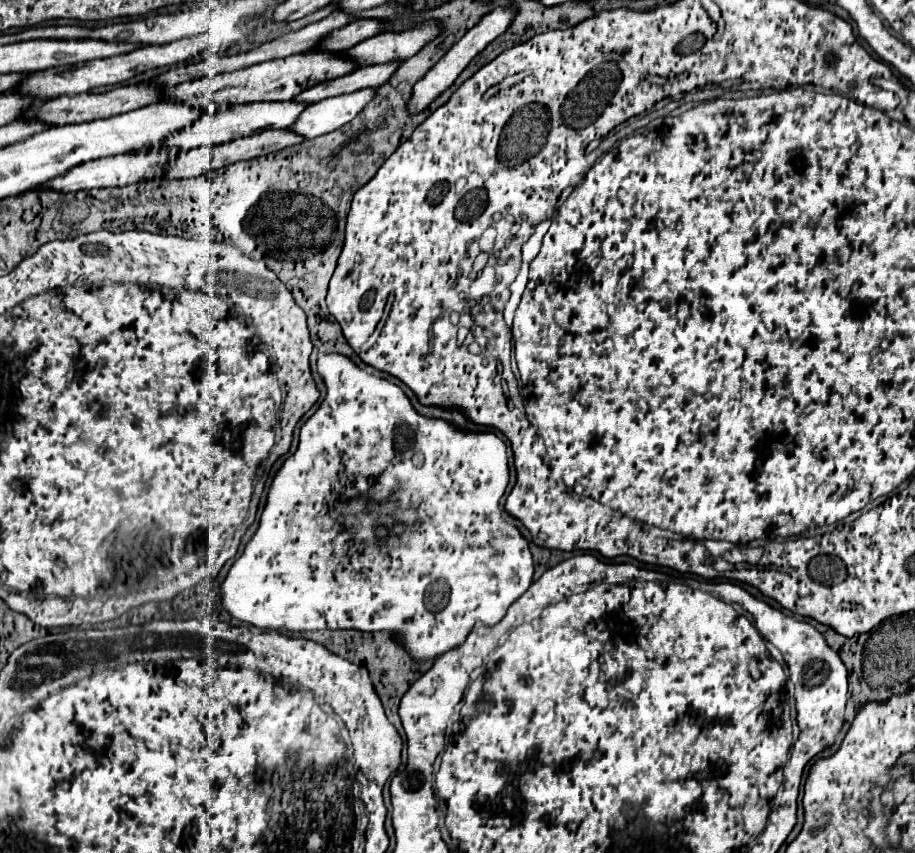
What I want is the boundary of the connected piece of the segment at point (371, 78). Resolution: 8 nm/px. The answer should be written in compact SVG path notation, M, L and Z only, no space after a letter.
M379 64L379 66L359 68L357 72L351 72L343 78L333 78L333 80L315 84L309 90L303 90L293 100L303 100L307 104L313 104L313 102L319 102L323 98L349 94L349 92L357 92L357 90L363 90L363 88L375 88L379 84L385 84L397 68L399 68L399 64Z

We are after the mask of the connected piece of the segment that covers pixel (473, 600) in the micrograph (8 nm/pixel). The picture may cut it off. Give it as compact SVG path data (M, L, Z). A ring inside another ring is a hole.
M325 354L325 356L321 356L319 362L317 362L317 370L319 370L319 374L325 380L327 398L321 404L321 408L303 424L301 434L299 434L299 448L297 448L297 452L291 458L287 458L285 464L283 464L283 468L277 472L275 480L271 484L269 496L267 496L267 506L265 506L265 510L261 514L259 530L249 540L249 544L245 546L243 556L231 566L227 578L221 584L223 606L229 610L229 614L233 618L237 618L241 622L247 622L247 624L253 624L255 628L263 628L263 630L287 630L287 632L347 630L347 628L363 630L363 632L393 630L395 636L397 636L397 640L407 648L407 652L415 660L419 660L419 658L421 660L429 660L429 658L441 656L441 654L453 650L455 646L463 644L467 632L471 632L471 628L475 626L475 622L483 622L483 624L489 624L489 626L497 624L505 616L507 608L519 596L523 596L527 592L527 588L531 586L531 580L533 580L533 558L531 558L531 552L529 552L529 544L519 534L518 527L514 523L512 524L505 520L503 511L501 511L501 496L505 494L505 488L507 488L507 482L509 482L505 444L495 434L487 434L487 432L479 432L479 434L461 432L455 426L447 424L445 420L431 420L431 418L419 416L413 410L413 406L409 404L409 398L403 394L403 390L399 386L391 384L389 380L383 380L383 378L377 378L373 374L367 374L365 370L357 368L349 358L345 358L341 354ZM391 497L395 497L400 501L406 501L408 504L410 503L409 501L411 501L411 504L414 504L414 501L419 501L417 502L419 516L415 520L415 532L407 524L401 524L397 528L387 528L381 536L377 536L374 529L370 529L370 512L366 510L367 502L387 501L387 498ZM349 499L354 499L354 507L357 507L357 512L354 515L361 520L361 524L357 524L357 532L355 534L351 534L345 528L342 514L337 512L339 502Z

